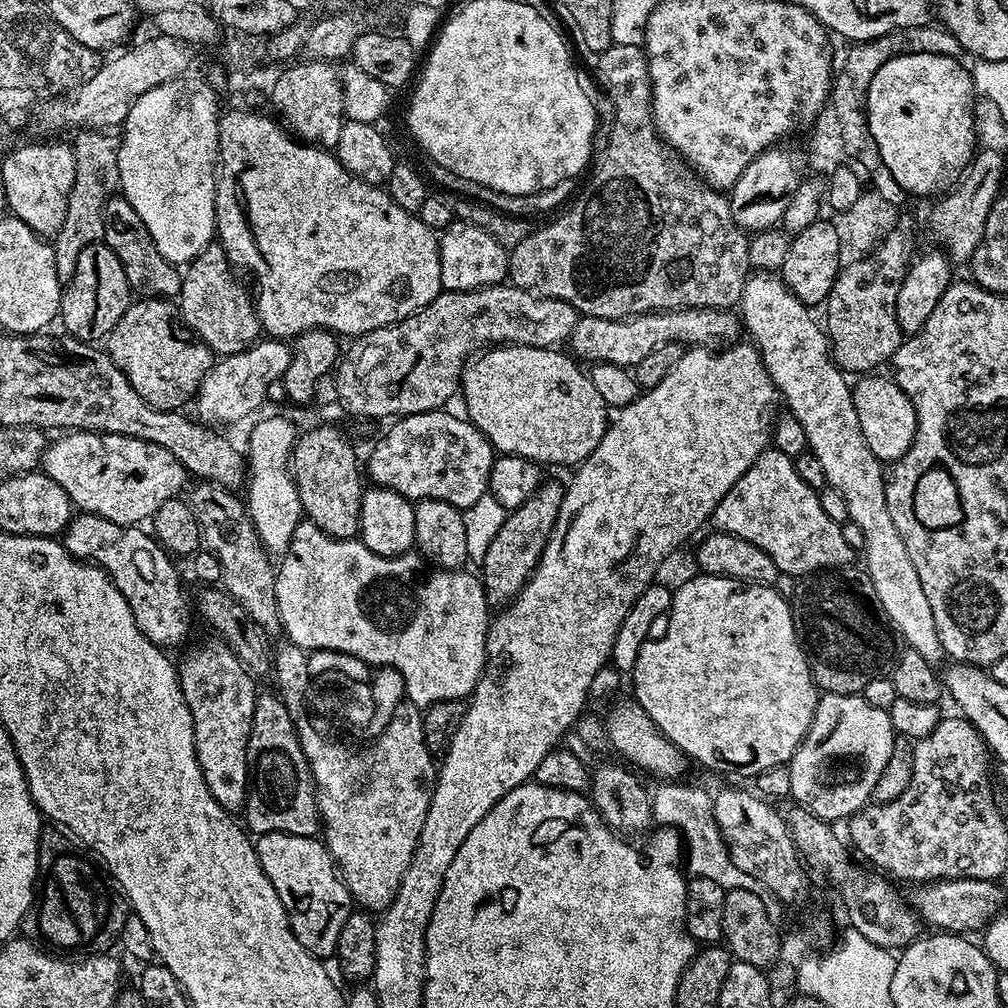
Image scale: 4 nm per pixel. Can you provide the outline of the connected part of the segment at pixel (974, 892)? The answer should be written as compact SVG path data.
M933 880L919 885L910 900L925 925L933 924L933 929L949 934L973 934L979 933L988 921L996 919L996 904L1004 900L1000 886L995 880Z

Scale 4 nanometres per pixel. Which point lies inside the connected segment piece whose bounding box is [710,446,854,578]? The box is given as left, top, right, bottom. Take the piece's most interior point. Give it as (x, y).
(770, 507)

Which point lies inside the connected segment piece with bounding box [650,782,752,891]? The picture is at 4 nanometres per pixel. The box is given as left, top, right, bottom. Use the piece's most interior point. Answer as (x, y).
(687, 809)

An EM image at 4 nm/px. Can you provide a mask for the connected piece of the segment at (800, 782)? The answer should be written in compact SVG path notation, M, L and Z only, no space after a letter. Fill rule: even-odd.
M823 693L816 704L808 733L804 735L798 750L787 763L790 770L791 799L799 807L810 810L823 820L847 821L872 800L872 791L878 782L878 774L882 774L886 762L890 762L890 754L896 745L896 738L897 735L892 731L892 723L887 712L878 710L878 706L870 706L870 702L866 702L863 695Z

